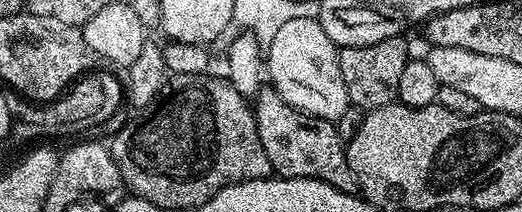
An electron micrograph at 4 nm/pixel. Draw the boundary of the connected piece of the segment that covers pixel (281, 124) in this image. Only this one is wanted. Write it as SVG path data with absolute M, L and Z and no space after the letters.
M272 86L262 87L257 92L252 110L259 130L259 142L263 142L263 150L267 150L267 158L271 158L271 166L278 177L318 180L352 196L360 193L361 187L355 178L355 170L351 170L345 157L346 145L338 134L334 121L300 112Z

